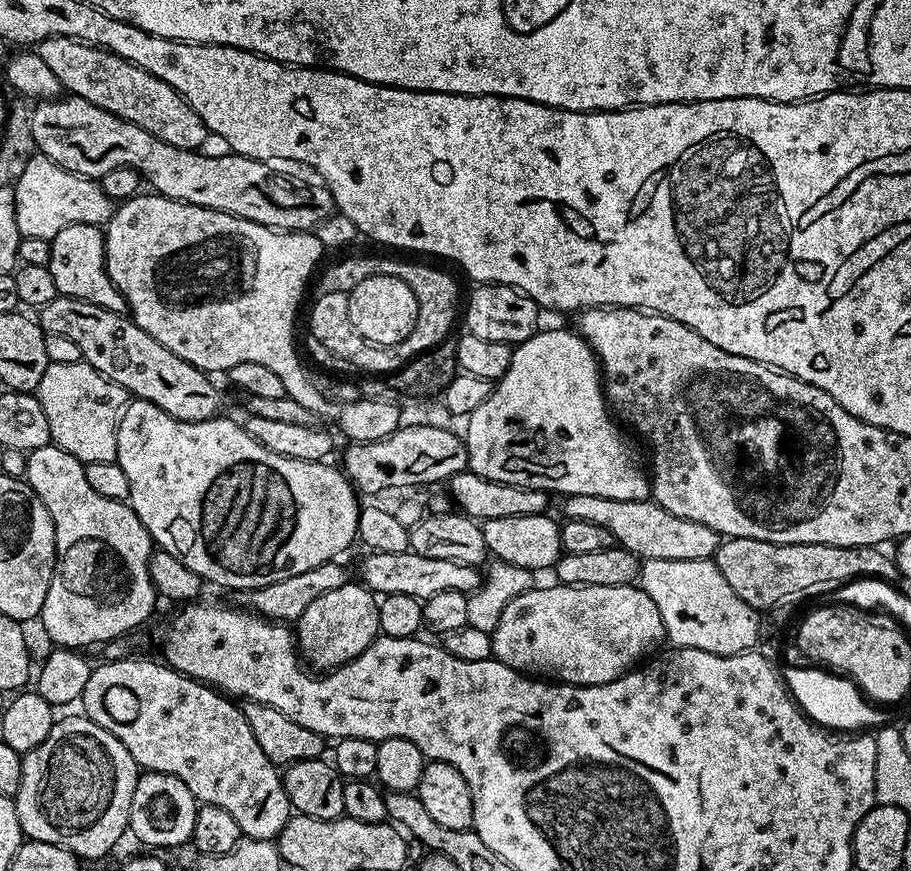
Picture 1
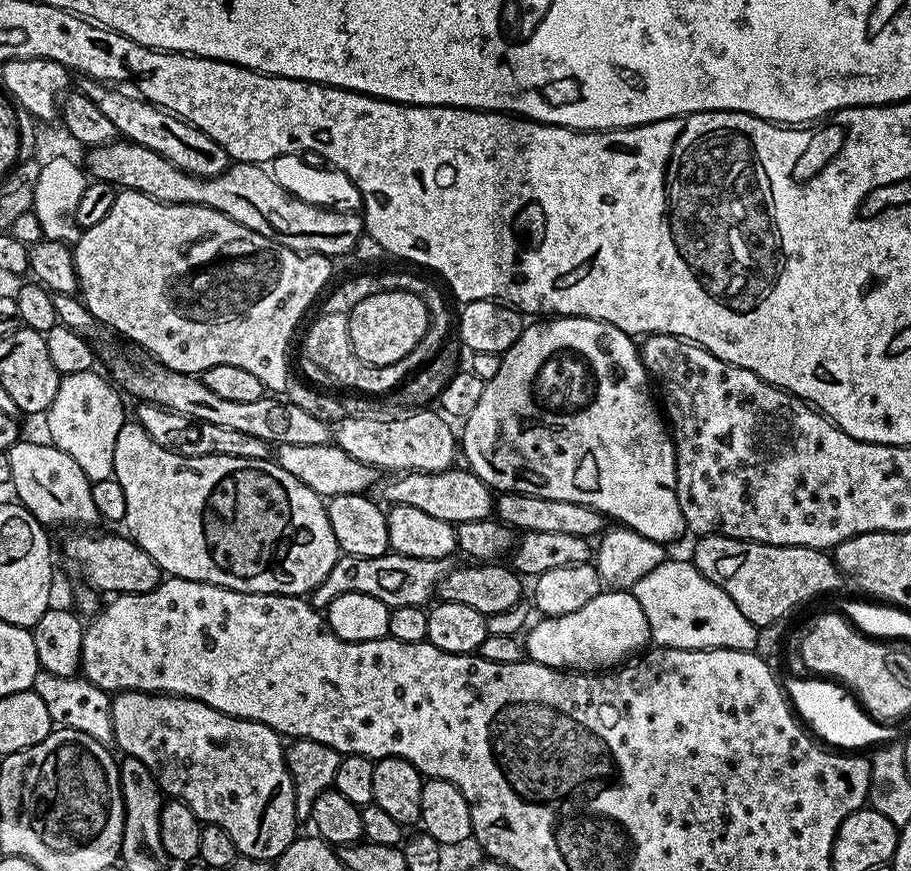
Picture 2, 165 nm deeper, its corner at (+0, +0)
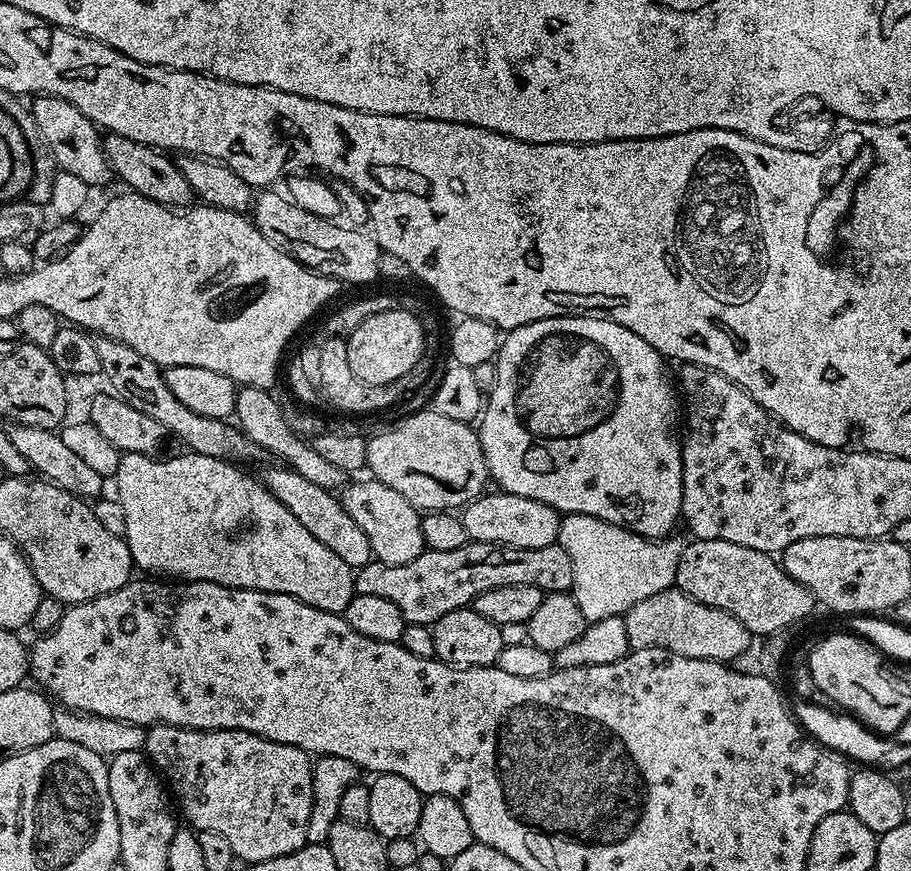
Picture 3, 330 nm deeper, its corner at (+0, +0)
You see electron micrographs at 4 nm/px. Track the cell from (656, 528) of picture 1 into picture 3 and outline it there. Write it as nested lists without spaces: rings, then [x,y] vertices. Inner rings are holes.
[[[503,490],[485,491],[464,505],[462,519],[464,535],[478,544],[501,544],[507,548],[538,550],[538,546],[550,546],[560,540],[561,513],[546,502],[510,494]]]

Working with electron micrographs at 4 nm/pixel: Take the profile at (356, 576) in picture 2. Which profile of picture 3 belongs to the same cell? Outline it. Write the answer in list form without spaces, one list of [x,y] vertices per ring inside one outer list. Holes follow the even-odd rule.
[[[466,542],[456,550],[426,550],[414,562],[406,562],[402,566],[384,564],[381,560],[373,559],[371,564],[362,566],[354,576],[355,595],[374,594],[378,598],[386,598],[402,610],[405,621],[410,624],[436,623],[438,618],[450,614],[459,608],[471,605],[472,600],[486,590],[494,590],[498,586],[538,586],[547,594],[550,592],[572,592],[572,583],[576,580],[576,564],[572,556],[564,548],[563,543],[557,542],[550,546],[538,546],[538,550],[525,548],[507,548],[501,544],[478,544]]]

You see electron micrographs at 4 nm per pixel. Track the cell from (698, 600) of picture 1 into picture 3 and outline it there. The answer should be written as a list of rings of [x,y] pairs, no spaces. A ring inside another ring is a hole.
[[[673,586],[650,598],[642,598],[630,611],[624,613],[629,649],[665,648],[686,658],[736,662],[736,659],[754,643],[754,637],[738,618],[714,606],[706,606]]]

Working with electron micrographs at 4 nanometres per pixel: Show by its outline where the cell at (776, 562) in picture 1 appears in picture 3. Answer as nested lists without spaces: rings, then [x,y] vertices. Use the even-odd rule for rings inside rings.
[[[699,538],[691,542],[693,544],[685,543],[681,547],[675,587],[706,606],[714,606],[738,618],[738,622],[742,622],[742,626],[746,626],[746,630],[750,630],[753,637],[763,638],[783,628],[791,629],[795,620],[811,614],[812,604],[814,605],[812,591],[794,578],[790,578],[779,559],[766,552],[750,550],[750,546],[738,546],[738,542]]]

